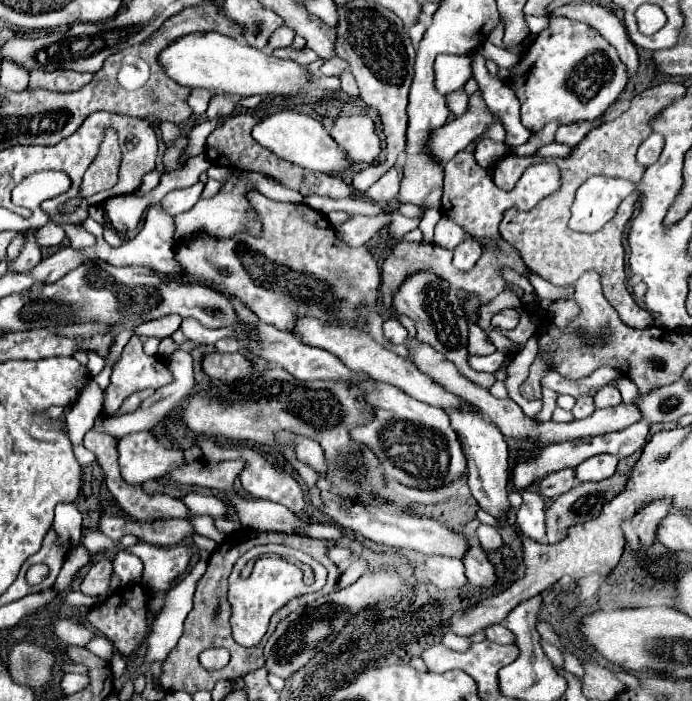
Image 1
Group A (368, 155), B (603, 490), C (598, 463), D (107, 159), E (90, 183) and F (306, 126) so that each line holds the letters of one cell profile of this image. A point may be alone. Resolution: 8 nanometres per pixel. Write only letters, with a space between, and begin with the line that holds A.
A
B
C
D E
F

